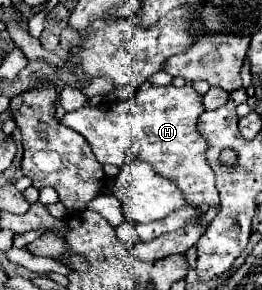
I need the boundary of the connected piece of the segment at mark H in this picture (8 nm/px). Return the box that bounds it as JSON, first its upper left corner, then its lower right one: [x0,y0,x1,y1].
[61,83,219,207]

